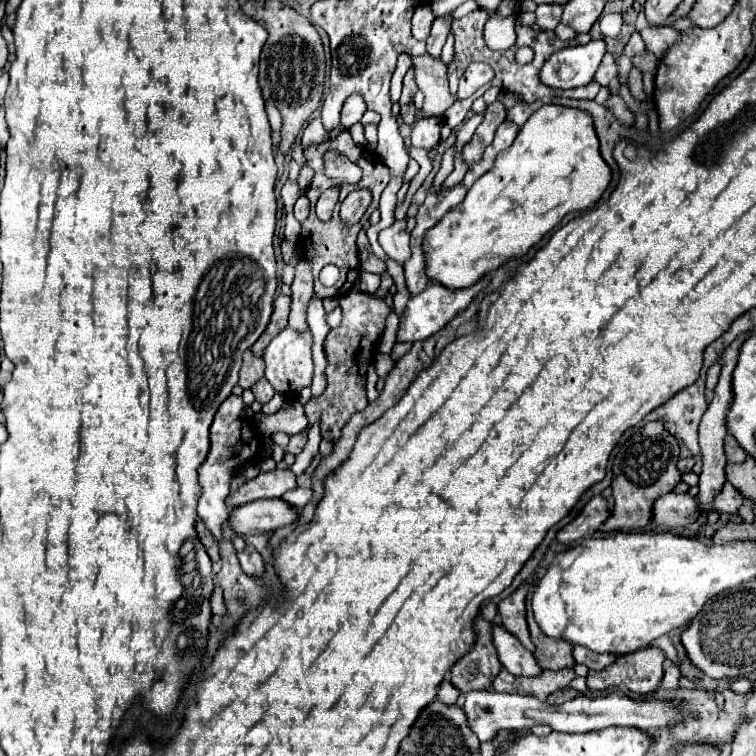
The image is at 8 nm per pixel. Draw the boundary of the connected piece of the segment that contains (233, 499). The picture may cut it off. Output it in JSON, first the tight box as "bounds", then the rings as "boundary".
{"bounds":[225,469,297,507],"boundary":[[[275,469],[275,471],[259,473],[255,479],[249,479],[247,483],[243,483],[237,491],[231,491],[225,503],[239,507],[255,499],[281,497],[285,491],[291,491],[295,487],[297,487],[297,481],[291,469]]]}

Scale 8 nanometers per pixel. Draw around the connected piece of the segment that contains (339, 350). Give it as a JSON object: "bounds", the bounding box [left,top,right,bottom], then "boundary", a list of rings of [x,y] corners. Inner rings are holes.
{"bounds":[305,291,389,441],"boundary":[[[349,291],[345,297],[339,297],[339,305],[343,309],[343,321],[337,329],[331,329],[325,339],[325,357],[327,357],[327,389],[321,397],[311,399],[305,405],[305,413],[309,423],[321,421],[323,439],[333,441],[341,435],[343,425],[355,411],[367,407],[365,395],[365,373],[375,355],[377,341],[385,329],[385,319],[389,315],[389,307],[385,299],[377,299],[369,293]]]}

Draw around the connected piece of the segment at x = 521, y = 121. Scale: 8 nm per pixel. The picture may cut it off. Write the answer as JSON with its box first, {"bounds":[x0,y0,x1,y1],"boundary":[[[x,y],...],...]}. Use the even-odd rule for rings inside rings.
{"bounds":[507,100,543,127],"boundary":[[[541,100],[535,101],[533,105],[529,105],[529,103],[517,103],[515,107],[507,109],[507,117],[521,127],[521,125],[525,125],[525,121],[531,117],[531,113],[535,113],[541,105],[543,105]]]}

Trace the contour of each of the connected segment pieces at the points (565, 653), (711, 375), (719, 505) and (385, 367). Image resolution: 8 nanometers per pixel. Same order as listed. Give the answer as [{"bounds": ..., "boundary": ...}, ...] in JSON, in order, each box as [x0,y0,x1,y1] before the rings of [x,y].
[{"bounds":[527,609,575,671],"boundary":[[[527,609],[527,623],[529,623],[529,631],[531,631],[531,641],[535,643],[535,659],[541,665],[541,669],[551,669],[551,671],[559,671],[559,669],[573,669],[575,667],[575,659],[573,659],[573,645],[569,645],[567,641],[549,641],[539,625],[533,619],[531,609]]]},{"bounds":[706,363,721,394],"boundary":[[[718,363],[713,364],[708,372],[707,372],[707,378],[706,378],[706,390],[709,392],[709,394],[713,393],[713,390],[718,382],[719,374],[720,374],[721,366]]]},{"bounds":[713,483,743,515],"boundary":[[[725,483],[725,489],[717,495],[717,501],[713,505],[719,513],[737,515],[739,507],[743,505],[743,497],[741,497],[741,493],[737,493],[737,489],[733,489],[733,485]]]},{"bounds":[375,353,393,377],"boundary":[[[377,353],[377,357],[375,357],[375,367],[377,367],[377,373],[379,373],[379,377],[385,377],[391,369],[393,369],[393,359],[389,357],[389,355],[383,355],[383,353]]]}]

